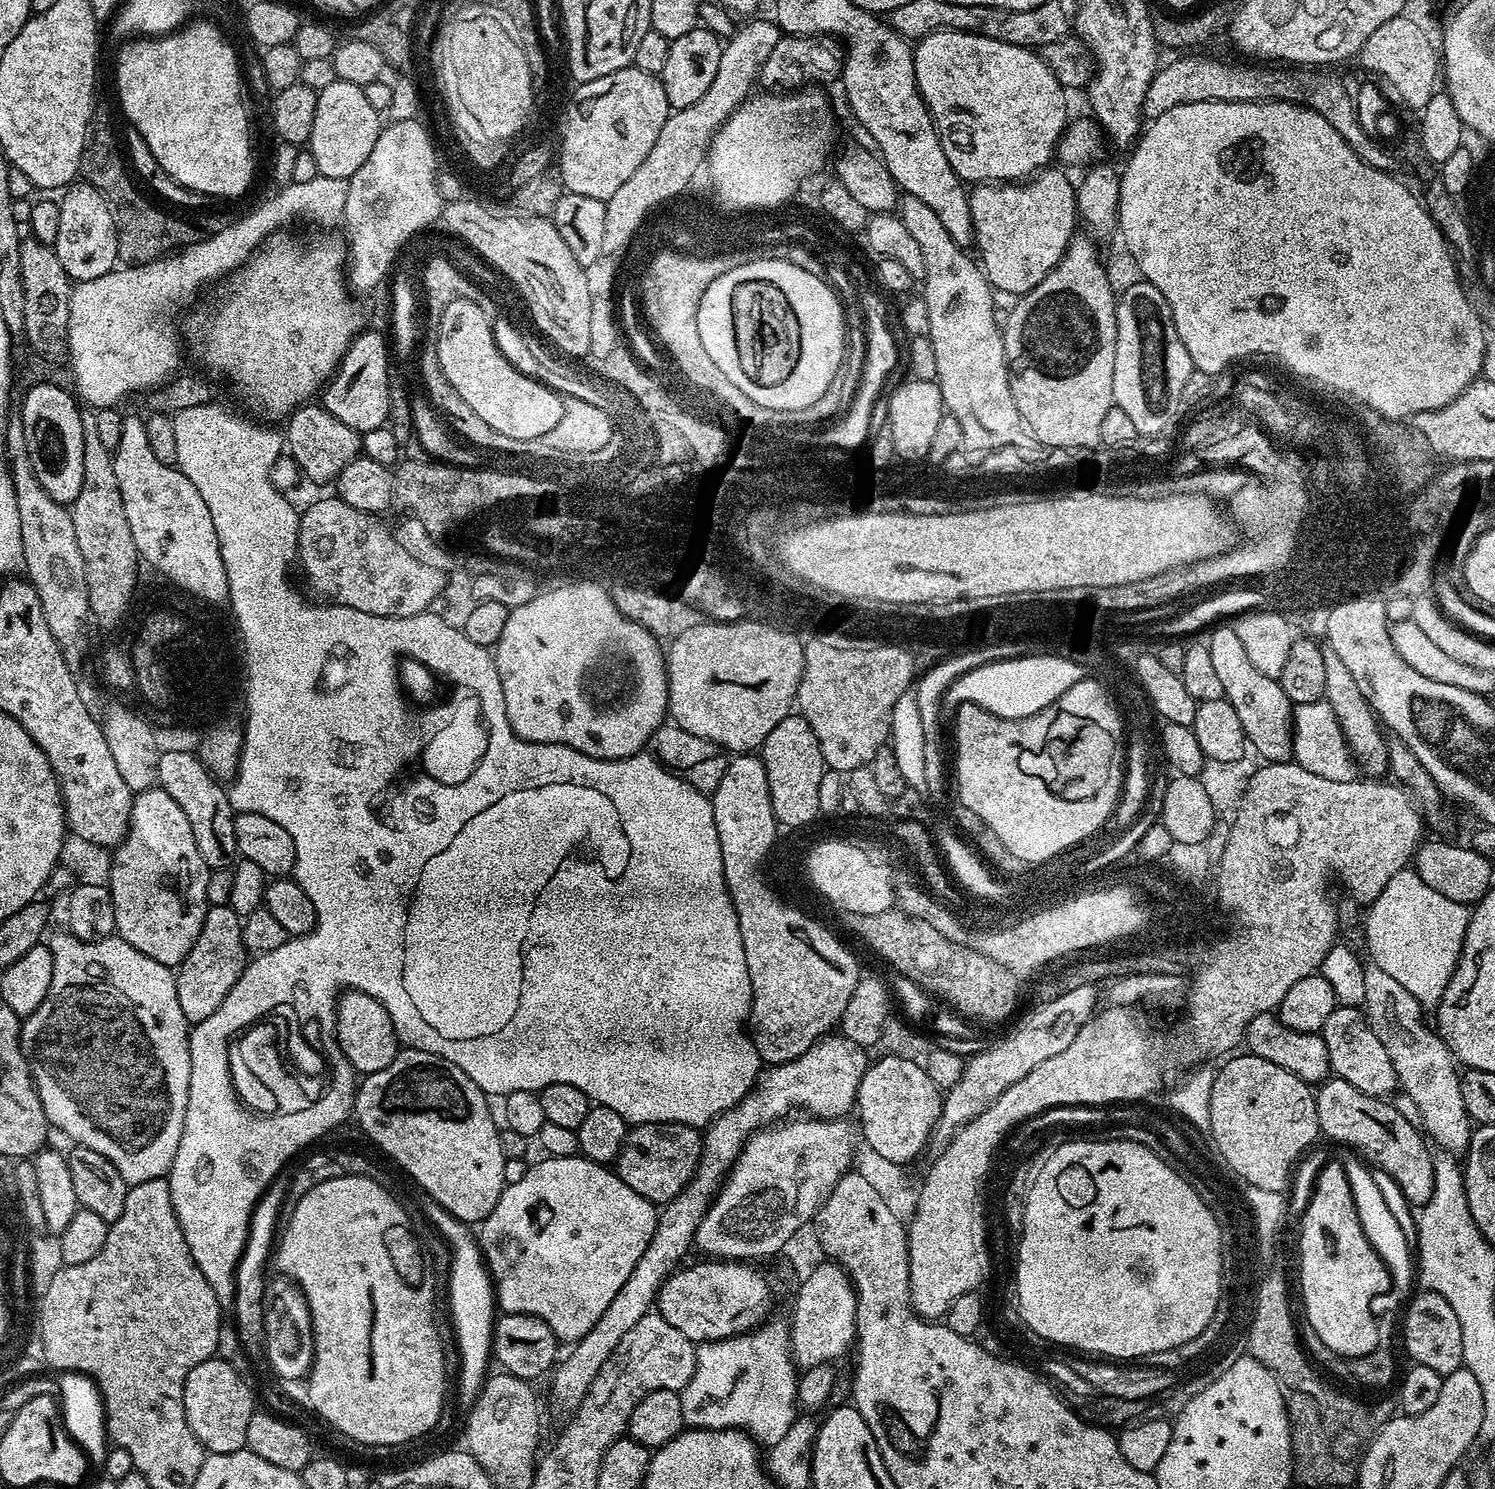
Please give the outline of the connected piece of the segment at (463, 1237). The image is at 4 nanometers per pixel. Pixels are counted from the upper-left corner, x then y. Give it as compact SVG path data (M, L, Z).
M428 1202L428 1205L426 1205L424 1208L424 1212L426 1215L428 1215L429 1222L432 1223L433 1226L436 1227L437 1230L440 1231L450 1243L452 1243L452 1277L450 1277L448 1280L448 1296L450 1299L452 1299L452 1324L454 1327L456 1327L456 1344L458 1347L460 1347L460 1396L465 1400L465 1405L471 1406L471 1404L473 1404L473 1402L476 1400L476 1395L480 1393L480 1388L484 1385L485 1379L490 1372L490 1369L488 1369L488 1360L490 1364L490 1357L492 1356L492 1325L494 1323L494 1284L490 1279L490 1273L486 1267L486 1261L481 1253L480 1245L474 1239L473 1233L471 1236L471 1234L468 1233L471 1231L469 1231L469 1229L465 1227L463 1223L452 1224L452 1220L448 1220L447 1210L445 1210L445 1208L440 1204Z

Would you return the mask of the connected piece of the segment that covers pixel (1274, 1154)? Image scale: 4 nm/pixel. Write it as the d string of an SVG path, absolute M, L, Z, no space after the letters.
M1243 1054L1244 1056L1233 1055L1233 1060L1225 1059L1224 1065L1220 1068L1220 1073L1217 1071L1212 1078L1212 1089L1210 1090L1210 1126L1208 1132L1215 1130L1216 1139L1219 1141L1219 1149L1223 1151L1223 1155L1231 1161L1231 1165L1236 1168L1236 1172L1243 1173L1252 1180L1252 1183L1259 1182L1258 1178L1283 1178L1287 1175L1293 1177L1294 1169L1296 1168L1299 1157L1315 1142L1316 1136L1321 1135L1320 1127L1318 1126L1318 1110L1316 1109L1316 1093L1313 1085L1308 1084L1302 1078L1298 1078L1294 1074L1290 1074L1290 1070L1282 1070L1282 1066L1274 1066L1274 1062L1266 1062L1266 1058L1258 1058L1251 1054Z

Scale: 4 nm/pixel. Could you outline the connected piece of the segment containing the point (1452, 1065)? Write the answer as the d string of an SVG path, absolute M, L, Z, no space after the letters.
M1375 966L1365 967L1365 984L1363 1014L1368 1019L1370 1030L1374 1030L1378 1037L1378 1042L1386 1046L1386 1054L1390 1054L1396 1081L1403 1095L1408 1096L1414 1106L1418 1106L1420 1124L1427 1139L1437 1149L1457 1158L1463 1157L1468 1151L1474 1124L1469 1120L1462 1102L1461 1073L1456 1072L1457 1061L1434 1031L1433 1025L1424 1021L1425 1005L1420 1004L1418 998L1406 990L1406 986L1390 978L1386 970Z

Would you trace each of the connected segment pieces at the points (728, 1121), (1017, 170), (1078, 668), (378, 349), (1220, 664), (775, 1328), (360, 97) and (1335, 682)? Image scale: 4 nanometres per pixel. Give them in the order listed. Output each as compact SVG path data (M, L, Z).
M841 1034L821 1036L798 1058L794 1058L785 1064L771 1065L744 1098L737 1102L733 1108L717 1116L711 1124L703 1129L702 1151L699 1160L696 1162L694 1174L690 1178L688 1185L676 1195L676 1198L659 1209L656 1218L656 1229L650 1238L650 1246L646 1246L646 1254L642 1254L642 1258L638 1258L638 1266L634 1266L630 1278L626 1278L626 1286L622 1286L622 1290L618 1290L618 1294L614 1294L614 1302L610 1302L610 1306L606 1306L606 1314L602 1314L602 1318L598 1318L598 1322L594 1322L590 1334L586 1334L581 1340L575 1341L571 1345L572 1353L565 1360L563 1357L555 1365L550 1379L552 1379L552 1396L558 1403L565 1404L568 1410L575 1410L582 1402L586 1390L590 1390L590 1382L594 1382L594 1378L598 1378L598 1370L602 1370L602 1362L606 1362L606 1358L610 1358L610 1354L614 1354L614 1346L618 1346L618 1342L622 1342L624 1335L647 1312L653 1311L656 1296L660 1293L661 1286L683 1261L680 1259L687 1254L688 1247L690 1249L693 1247L696 1231L706 1214L706 1210L712 1205L712 1197L719 1192L725 1176L727 1176L733 1164L736 1163L736 1159L740 1157L740 1152L744 1149L744 1143L751 1138L753 1132L758 1132L762 1128L767 1128L791 1117L793 1115L792 1108L801 1108L799 1110L801 1113L822 1120L838 1120L847 1117L849 1115L847 1112L851 1113L853 1111L856 1102L856 1091L866 1067L864 1054L866 1054L865 1049L856 1045L846 1036Z
M935 32L922 38L915 45L912 57L914 58L917 88L936 124L936 133L940 139L942 150L950 162L950 166L961 180L971 182L973 185L985 182L1024 182L1035 177L1037 172L1053 163L1054 157L1057 155L1060 136L1063 135L1065 128L1070 123L1070 115L1068 116L1068 100L1064 97L1066 89L1058 82L1058 78L1054 78L1054 70L1050 70L1050 66L1046 66L1039 51L1022 46L1006 46L1006 42L994 42L994 38L982 38L978 34L969 32Z
M1031 655L982 665L961 675L944 693L943 707L950 712L962 704L976 704L1008 720L1019 720L1053 704L1070 686L1085 679L1085 667L1060 656Z
M361 331L353 340L348 352L342 358L340 367L322 389L323 408L334 414L338 422L346 422L346 426L361 434L385 427L389 423L391 410L390 371L388 372L390 344L387 339L384 341L382 333L368 331Z
M1224 624L1212 631L1214 632L1207 641L1210 658L1213 659L1213 668L1216 668L1217 677L1221 680L1225 699L1241 719L1245 741L1262 756L1260 758L1263 761L1287 763L1293 755L1294 706L1291 700L1286 698L1279 681L1255 670L1231 625Z
M775 1318L761 1323L750 1332L725 1340L709 1340L696 1349L696 1369L680 1393L682 1418L688 1428L739 1428L757 1445L771 1446L782 1442L786 1430L796 1421L798 1369L792 1358L790 1328Z
M336 79L333 84L326 86L326 90L322 90L317 95L310 150L314 154L314 162L318 162L321 176L348 181L366 161L366 158L369 158L382 129L382 121L380 122L380 116L376 113L371 98L364 92L367 91L359 84L351 84L345 80Z
M1326 640L1321 641L1319 645L1322 650L1322 660L1326 665L1324 700L1334 710L1334 714L1339 720L1345 744L1348 745L1348 750L1353 756L1353 760L1356 761L1357 769L1368 778L1385 777L1389 766L1389 750L1379 719L1373 712L1371 703L1364 694L1364 689L1358 686L1354 674L1350 673L1342 658L1335 653L1334 646Z

